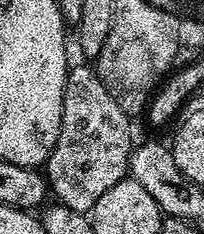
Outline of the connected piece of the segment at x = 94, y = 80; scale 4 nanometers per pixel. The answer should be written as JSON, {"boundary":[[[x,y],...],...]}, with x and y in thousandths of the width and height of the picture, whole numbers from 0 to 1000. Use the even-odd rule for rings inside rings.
{"boundary":[[[417,265],[402,269],[363,269],[319,338],[289,590],[211,705],[211,735],[230,756],[235,816],[255,833],[260,821],[279,833],[265,838],[275,868],[328,880],[373,906],[436,915],[451,910],[466,863],[485,863],[485,846],[505,846],[505,829],[525,829],[525,812],[544,812],[544,795],[564,795],[564,778],[632,752],[632,662],[652,654],[662,594],[652,598],[652,564],[632,551],[642,500],[603,470],[583,470],[583,436],[564,436],[564,419],[544,419],[544,385],[525,385],[525,368],[505,368],[471,286]]]}

